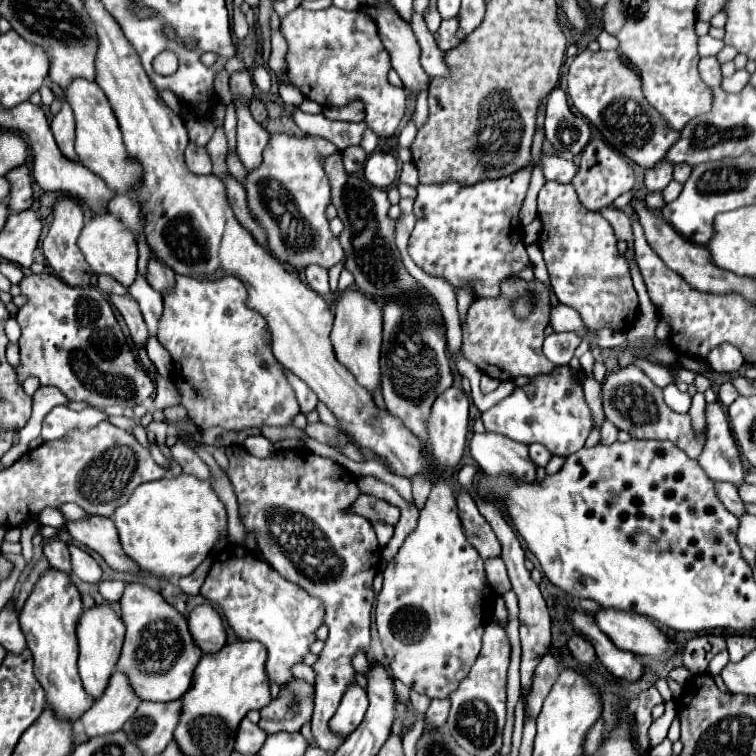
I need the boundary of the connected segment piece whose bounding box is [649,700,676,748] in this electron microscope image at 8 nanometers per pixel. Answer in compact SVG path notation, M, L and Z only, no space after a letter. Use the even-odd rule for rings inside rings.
M670 700L670 702L666 702L666 712L660 718L656 718L649 728L651 748L654 748L666 738L668 728L670 728L674 716L676 716L676 702Z

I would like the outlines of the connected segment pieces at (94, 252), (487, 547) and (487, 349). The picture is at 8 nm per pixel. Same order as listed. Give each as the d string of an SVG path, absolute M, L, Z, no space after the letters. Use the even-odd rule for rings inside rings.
M110 212L104 214L94 214L86 228L78 236L78 248L86 256L86 262L92 266L96 274L110 274L124 286L130 286L136 278L136 260L138 260L138 250L136 250L136 238L134 232L128 230L120 218L116 218Z
M462 492L458 496L458 516L464 528L466 540L478 550L478 554L486 558L498 558L500 556L500 542L496 540L496 534L492 532L490 524L480 516L476 502L468 496L468 492Z
M510 280L510 288L504 286L498 298L478 298L476 302L472 302L466 322L462 324L462 334L464 334L462 356L474 362L484 374L498 380L550 374L556 366L542 352L544 328L548 326L548 312L550 312L548 288L540 280L534 280L534 282L524 280L524 288L518 288ZM528 292L534 296L532 314L528 314L526 318L518 318L512 310L512 300Z

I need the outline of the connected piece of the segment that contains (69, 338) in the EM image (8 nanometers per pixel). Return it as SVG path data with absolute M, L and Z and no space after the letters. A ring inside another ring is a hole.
M52 272L30 274L20 282L22 294L28 296L28 304L18 310L18 324L22 328L22 336L18 340L20 346L20 364L16 368L18 384L22 384L28 376L36 376L44 386L56 386L68 400L88 402L94 408L122 406L134 408L144 402L154 392L154 380L148 372L138 364L136 354L128 346L128 340L114 316L114 310L108 298L92 286L68 286Z

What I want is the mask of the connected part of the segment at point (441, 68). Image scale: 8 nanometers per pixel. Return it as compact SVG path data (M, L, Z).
M414 12L412 14L412 20L410 20L410 26L416 34L416 40L420 44L420 64L422 68L426 70L426 74L430 78L436 78L436 76L448 76L448 66L444 62L444 52L438 50L436 42L434 42L434 36L430 34L430 30L426 28L426 22L424 22L424 16Z

